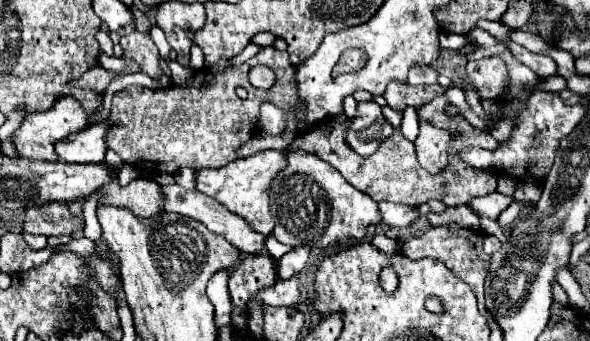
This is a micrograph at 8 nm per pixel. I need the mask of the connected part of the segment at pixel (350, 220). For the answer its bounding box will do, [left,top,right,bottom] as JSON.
[269,151,383,247]

